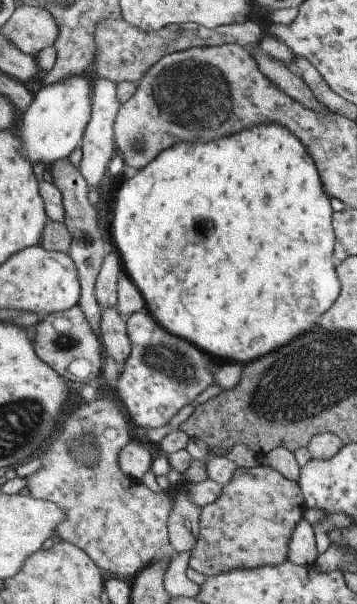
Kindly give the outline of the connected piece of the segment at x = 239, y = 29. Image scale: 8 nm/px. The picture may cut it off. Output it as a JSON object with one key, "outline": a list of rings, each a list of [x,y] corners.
{"outline":[[[246,19],[243,23],[236,23],[220,28],[207,28],[198,24],[170,24],[161,30],[145,32],[134,27],[126,20],[106,20],[99,22],[97,26],[97,57],[95,58],[95,67],[99,79],[108,79],[115,81],[117,85],[126,80],[140,82],[149,72],[149,69],[156,65],[163,57],[172,55],[176,52],[183,52],[190,48],[203,48],[208,46],[221,46],[224,44],[240,44],[249,48],[257,48],[260,41],[265,36],[262,27],[254,21]]]}

